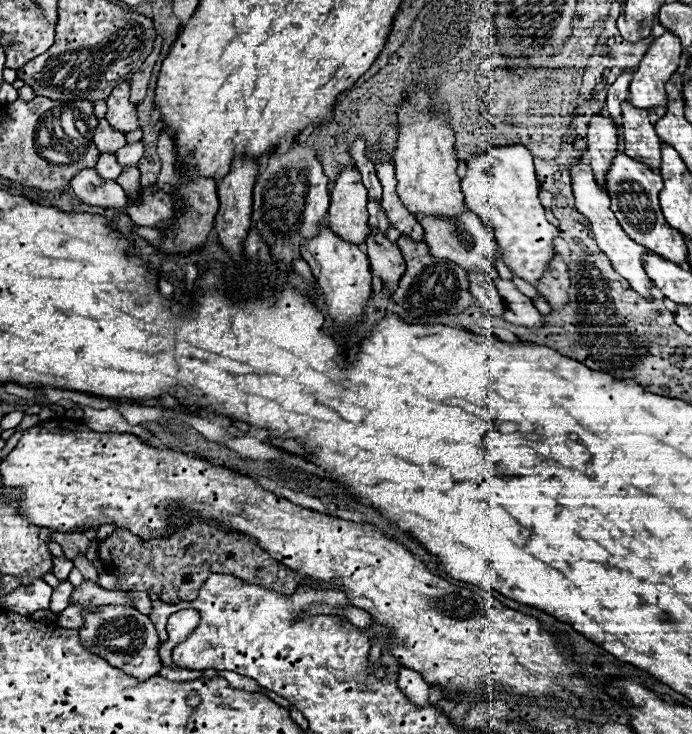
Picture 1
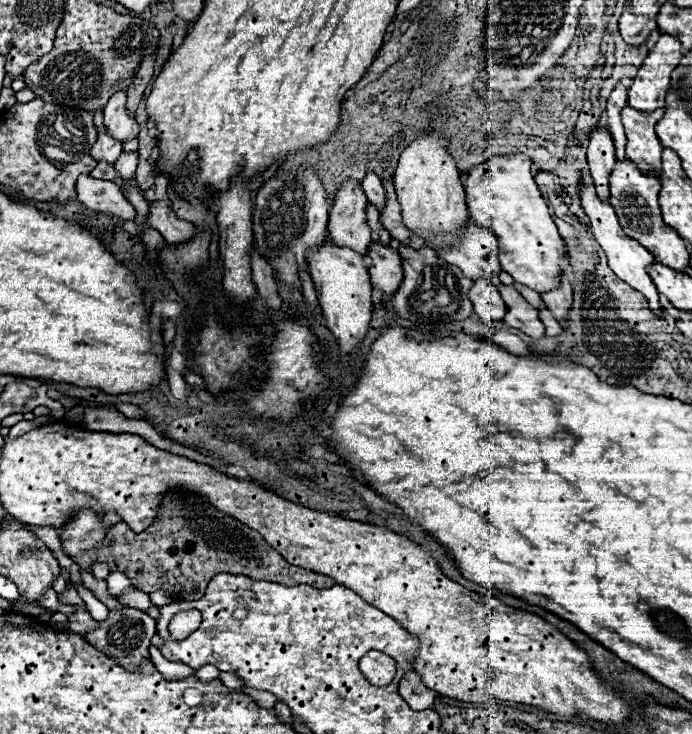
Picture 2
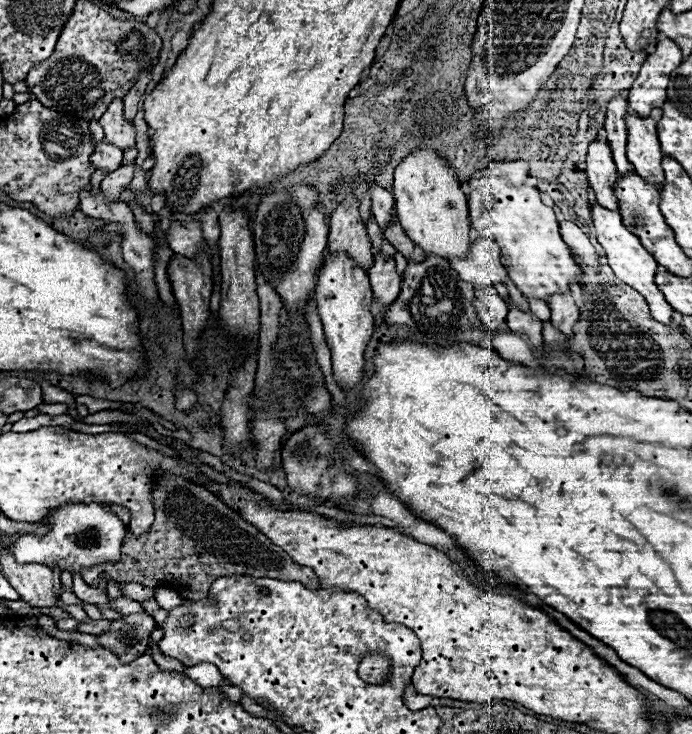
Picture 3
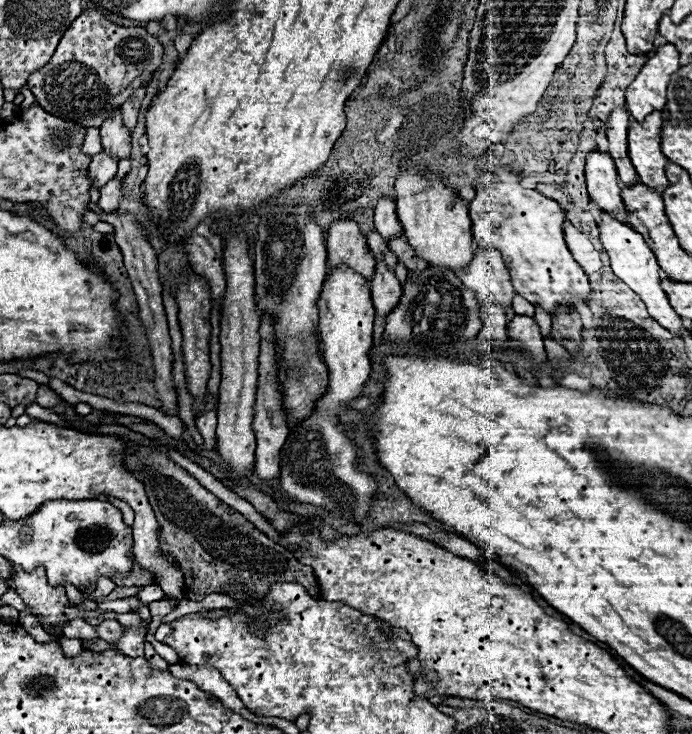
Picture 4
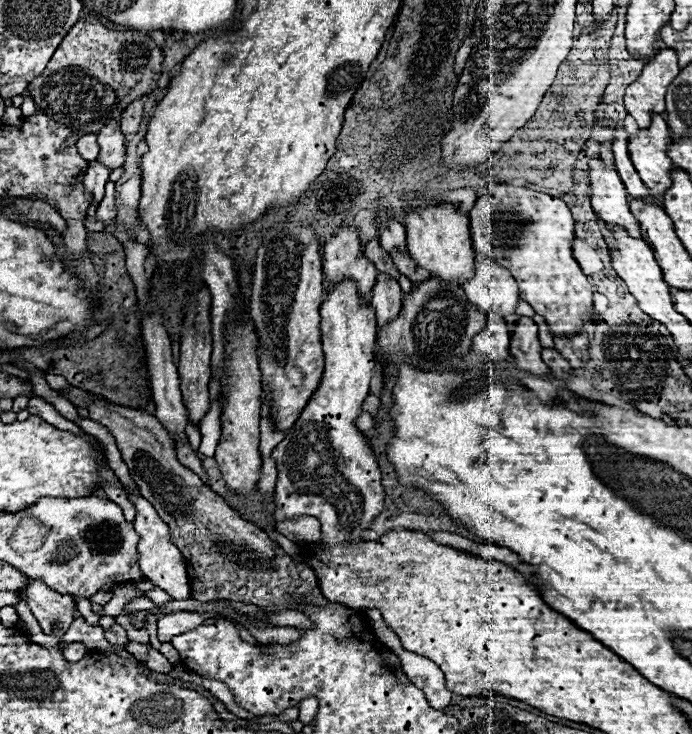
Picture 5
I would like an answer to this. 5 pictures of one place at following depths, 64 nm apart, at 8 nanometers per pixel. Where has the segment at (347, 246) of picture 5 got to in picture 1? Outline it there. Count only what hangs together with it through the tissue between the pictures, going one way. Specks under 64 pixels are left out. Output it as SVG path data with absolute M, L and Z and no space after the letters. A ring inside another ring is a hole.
M344 166L330 192L328 224L340 238L346 238L346 242L364 244L370 232L366 202L368 192L362 184L358 168Z

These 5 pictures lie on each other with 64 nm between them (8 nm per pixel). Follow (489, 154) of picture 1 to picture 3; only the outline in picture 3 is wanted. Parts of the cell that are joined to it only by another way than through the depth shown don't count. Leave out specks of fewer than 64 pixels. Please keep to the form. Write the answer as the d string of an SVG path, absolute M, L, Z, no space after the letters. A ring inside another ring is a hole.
M512 160L492 162L488 168L476 170L468 180L468 208L472 228L478 236L494 236L498 240L502 264L516 288L526 296L546 300L550 294L570 290L570 284L580 280L580 270L560 238L554 210L540 200L538 188L526 184L528 168L528 162Z

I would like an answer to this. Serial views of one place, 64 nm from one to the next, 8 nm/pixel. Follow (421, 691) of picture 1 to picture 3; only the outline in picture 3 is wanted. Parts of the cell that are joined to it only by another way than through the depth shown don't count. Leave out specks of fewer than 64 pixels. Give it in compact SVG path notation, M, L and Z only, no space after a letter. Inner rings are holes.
M408 684L404 688L404 700L406 700L406 706L410 710L420 710L420 708L428 708L430 702L432 702L432 696L424 696L424 694L418 694L416 688L412 684Z

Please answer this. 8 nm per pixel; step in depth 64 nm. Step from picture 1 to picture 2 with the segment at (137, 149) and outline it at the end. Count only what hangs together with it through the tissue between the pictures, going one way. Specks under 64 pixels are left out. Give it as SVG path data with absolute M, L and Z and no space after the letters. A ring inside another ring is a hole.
M122 152L120 158L114 162L116 170L120 172L120 178L130 178L136 172L138 164L138 152Z

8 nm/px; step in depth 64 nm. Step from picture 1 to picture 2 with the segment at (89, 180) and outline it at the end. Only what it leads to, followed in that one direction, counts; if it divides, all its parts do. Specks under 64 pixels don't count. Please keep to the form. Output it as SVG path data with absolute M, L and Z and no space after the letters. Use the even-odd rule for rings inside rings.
M82 174L76 180L76 194L86 208L92 208L96 212L108 212L124 220L136 218L132 204L124 198L118 184L110 180L98 180L92 178L90 174Z

